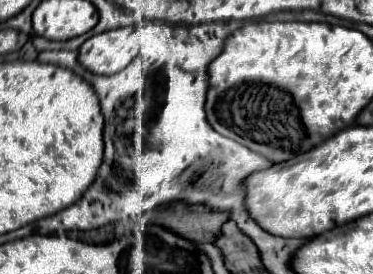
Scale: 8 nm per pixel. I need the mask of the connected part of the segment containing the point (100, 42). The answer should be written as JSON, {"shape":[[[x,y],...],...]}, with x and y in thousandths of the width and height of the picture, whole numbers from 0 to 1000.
{"shape":[[[324,99],[324,106],[303,106],[303,113],[282,113],[265,128],[239,135],[217,172],[212,172],[212,230],[255,266],[255,274],[303,274],[319,266],[324,252],[335,252],[367,201],[367,164],[357,157],[351,128],[357,128],[362,99]]]}

